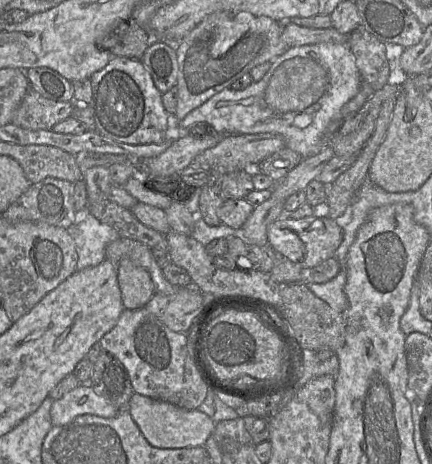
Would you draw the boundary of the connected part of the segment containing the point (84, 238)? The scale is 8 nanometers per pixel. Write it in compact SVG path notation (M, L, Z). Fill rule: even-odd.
M87 207L78 213L80 218L67 231L75 244L78 254L76 270L80 271L102 263L106 259L107 245L119 236L109 225L89 214Z

